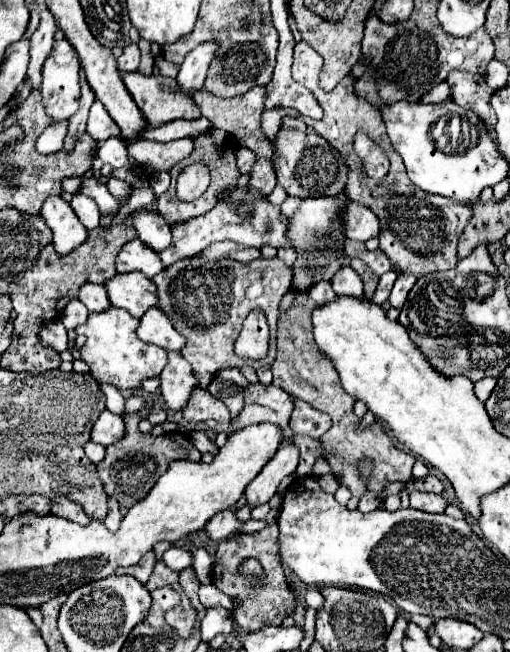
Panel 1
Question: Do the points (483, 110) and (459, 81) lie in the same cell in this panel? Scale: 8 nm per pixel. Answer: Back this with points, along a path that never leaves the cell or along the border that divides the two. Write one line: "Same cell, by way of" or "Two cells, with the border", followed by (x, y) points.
Same cell, by way of (473, 97)

